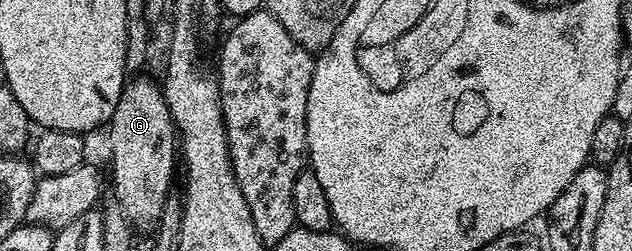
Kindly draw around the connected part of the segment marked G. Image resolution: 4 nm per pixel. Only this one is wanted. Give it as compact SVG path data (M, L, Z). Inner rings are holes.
M146 75L127 80L120 103L112 111L110 129L110 177L114 180L114 196L131 226L146 229L157 226L162 219L166 196L174 181L176 157L176 126L161 84L149 81Z

